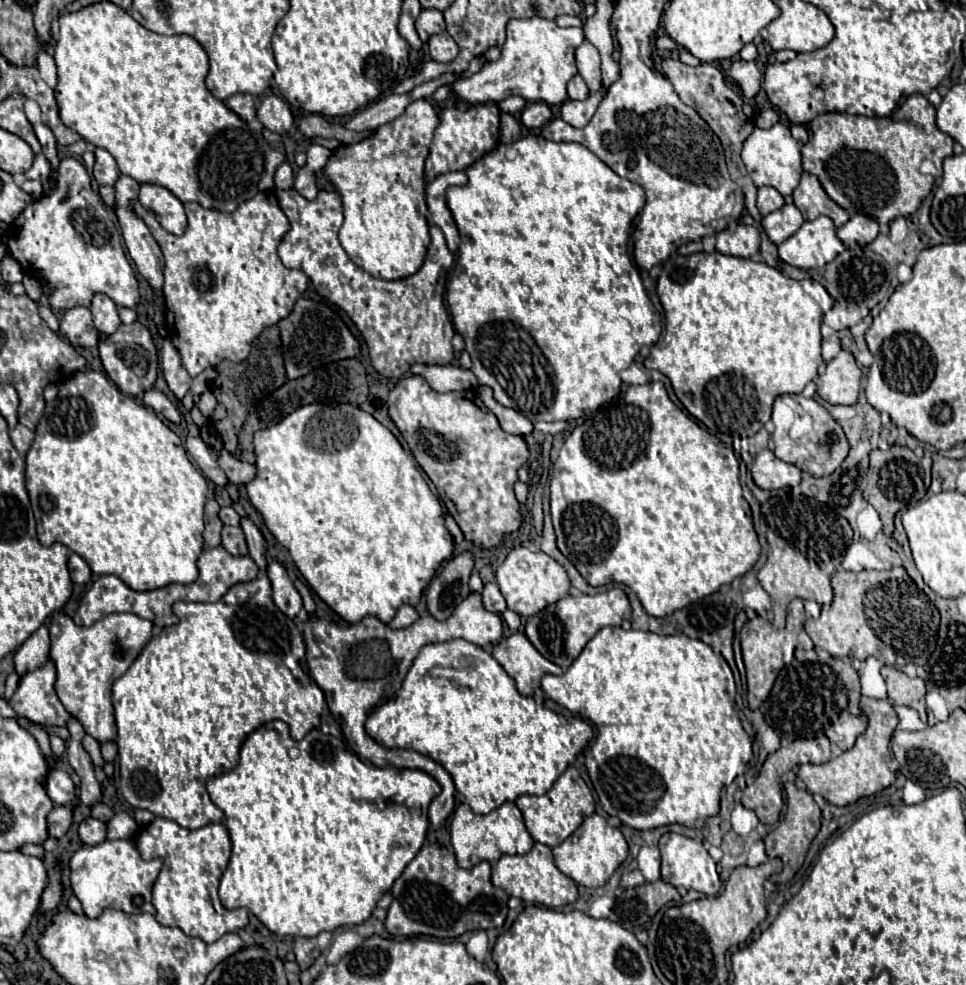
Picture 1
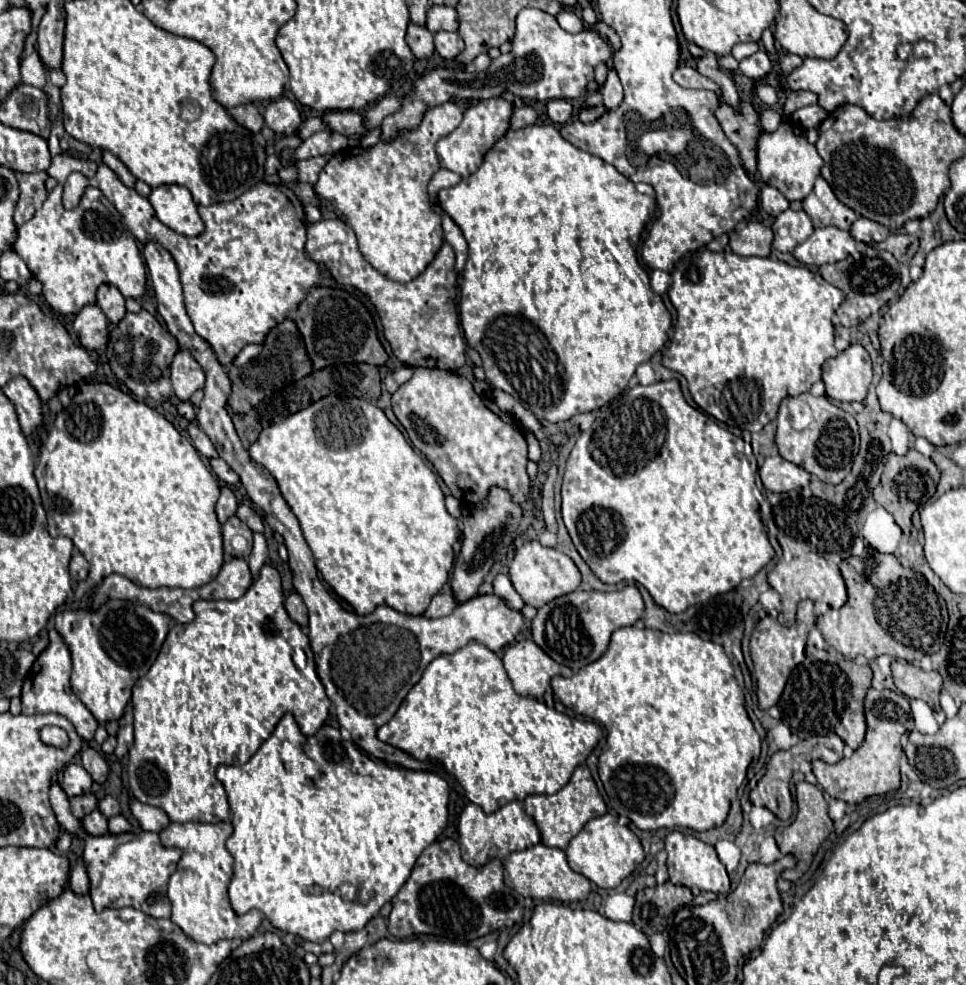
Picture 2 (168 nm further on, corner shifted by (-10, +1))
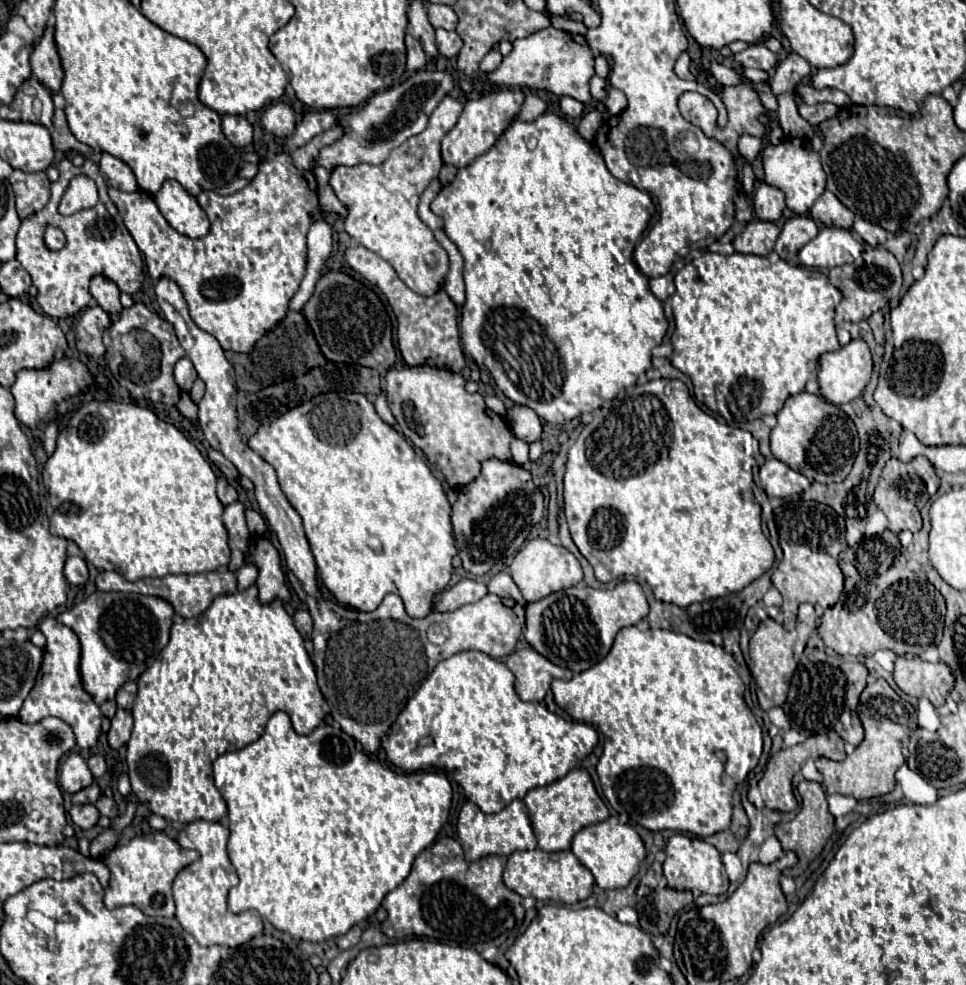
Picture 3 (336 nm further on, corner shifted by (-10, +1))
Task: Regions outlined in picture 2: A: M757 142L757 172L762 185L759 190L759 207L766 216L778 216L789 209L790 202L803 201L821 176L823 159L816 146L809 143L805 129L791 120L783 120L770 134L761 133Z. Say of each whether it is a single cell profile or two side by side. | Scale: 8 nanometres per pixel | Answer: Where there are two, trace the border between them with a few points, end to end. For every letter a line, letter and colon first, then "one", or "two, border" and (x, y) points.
A: two, border (762, 184), (774, 186), (789, 202)

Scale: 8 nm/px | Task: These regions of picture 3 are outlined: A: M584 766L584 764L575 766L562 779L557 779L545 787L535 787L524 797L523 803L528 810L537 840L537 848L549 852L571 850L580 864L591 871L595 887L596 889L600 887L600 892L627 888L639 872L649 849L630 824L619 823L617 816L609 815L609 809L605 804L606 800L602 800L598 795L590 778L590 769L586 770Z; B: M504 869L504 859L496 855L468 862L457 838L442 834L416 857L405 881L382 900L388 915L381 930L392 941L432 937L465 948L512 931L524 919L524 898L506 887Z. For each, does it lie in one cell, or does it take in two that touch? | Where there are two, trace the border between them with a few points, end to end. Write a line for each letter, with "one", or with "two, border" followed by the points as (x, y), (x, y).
A: two, border (609, 816), (580, 828), (571, 838), (571, 849)
B: one

